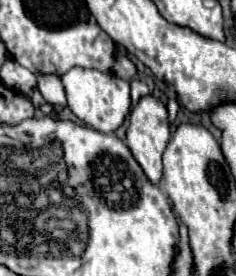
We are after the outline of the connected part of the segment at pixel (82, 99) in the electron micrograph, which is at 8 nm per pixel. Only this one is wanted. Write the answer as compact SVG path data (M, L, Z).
M72 68L62 76L62 84L68 96L68 108L88 126L98 132L114 132L124 118L130 114L130 82L114 74L90 70L90 68Z

